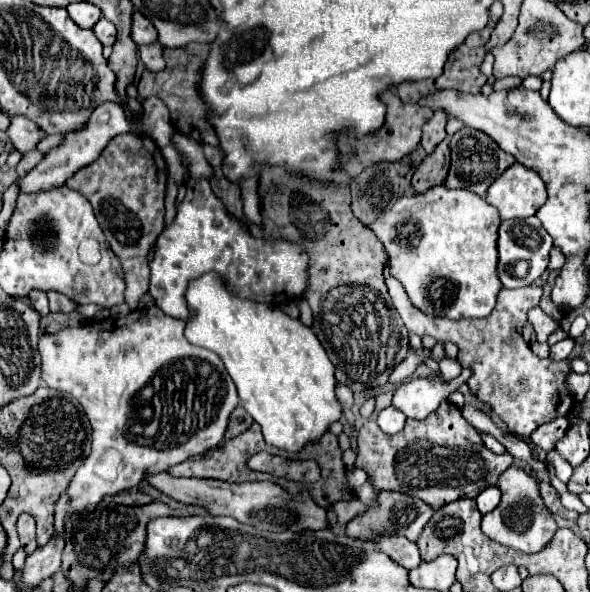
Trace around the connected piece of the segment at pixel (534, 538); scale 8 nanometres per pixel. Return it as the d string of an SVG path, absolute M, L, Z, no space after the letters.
M526 474L526 480L530 480L528 488L524 486L524 478L522 476L512 476L512 492L510 492L510 514L508 512L508 504L498 506L496 512L484 514L482 516L482 532L496 540L498 544L510 546L514 550L520 550L524 554L536 554L540 550L544 550L544 546L548 546L548 540L552 540L552 536L556 534L558 526L552 518L552 514L546 510L540 494L538 494L538 484L534 480L534 476Z

